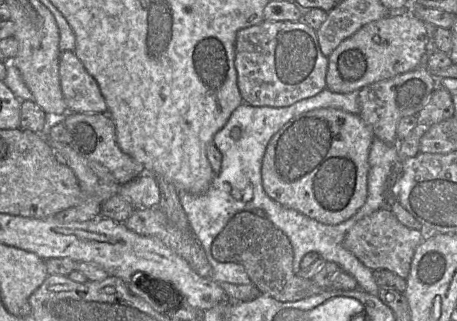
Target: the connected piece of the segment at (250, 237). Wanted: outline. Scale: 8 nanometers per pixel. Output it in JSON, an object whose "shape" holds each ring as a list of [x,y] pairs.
{"shape":[[[241,211],[234,215],[211,246],[212,256],[220,262],[241,264],[253,285],[262,294],[287,302],[298,301],[322,293],[330,287],[320,287],[311,279],[302,279],[293,270],[294,253],[286,234],[264,216],[251,211]]]}

